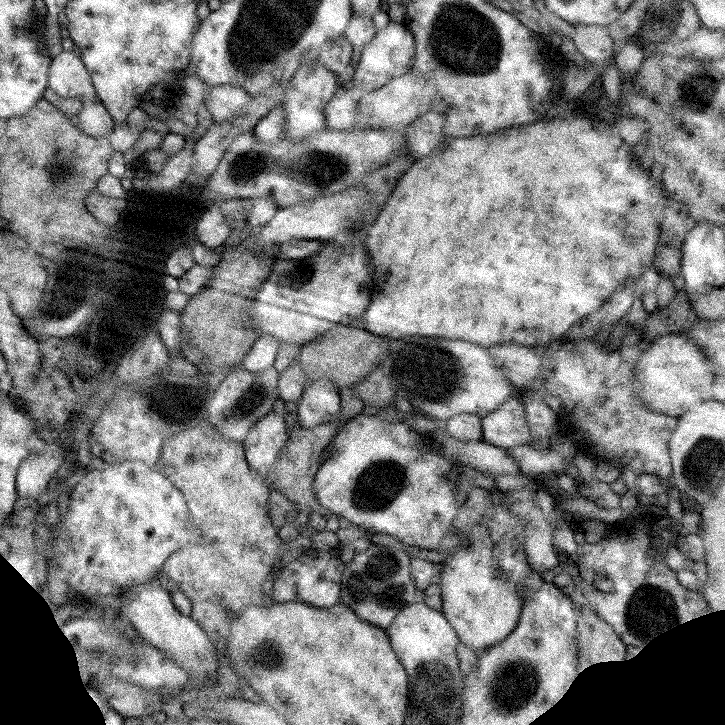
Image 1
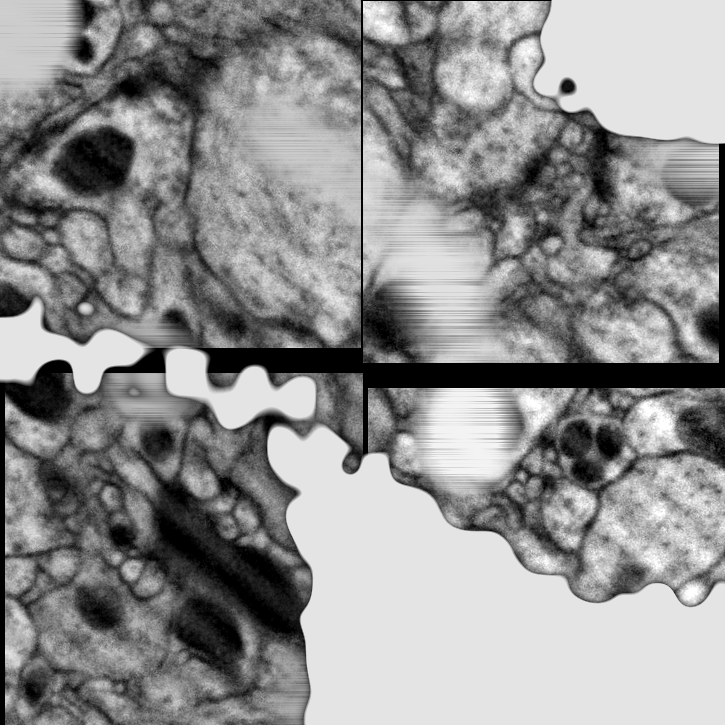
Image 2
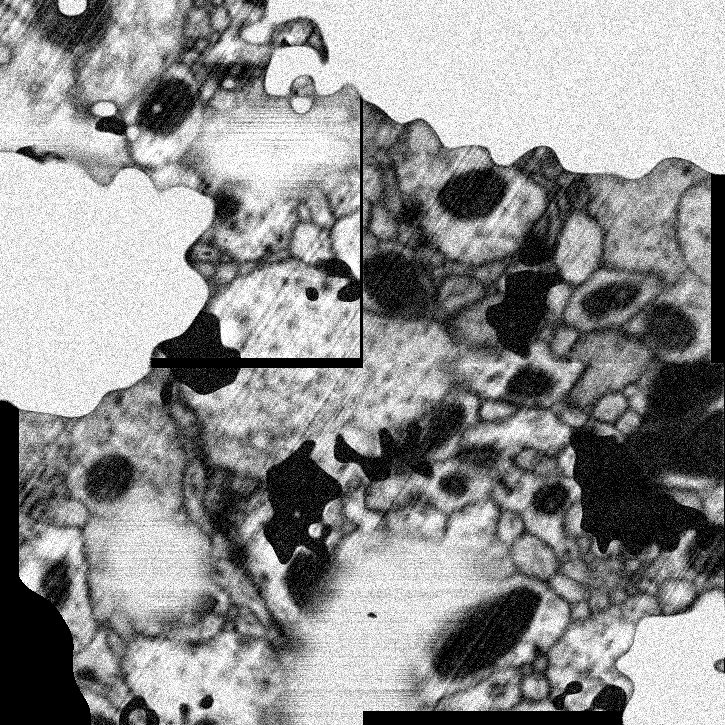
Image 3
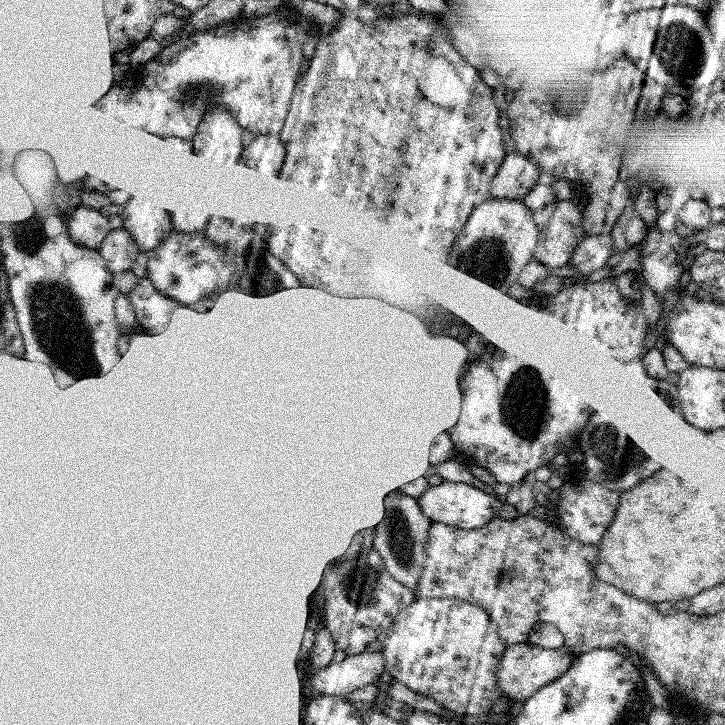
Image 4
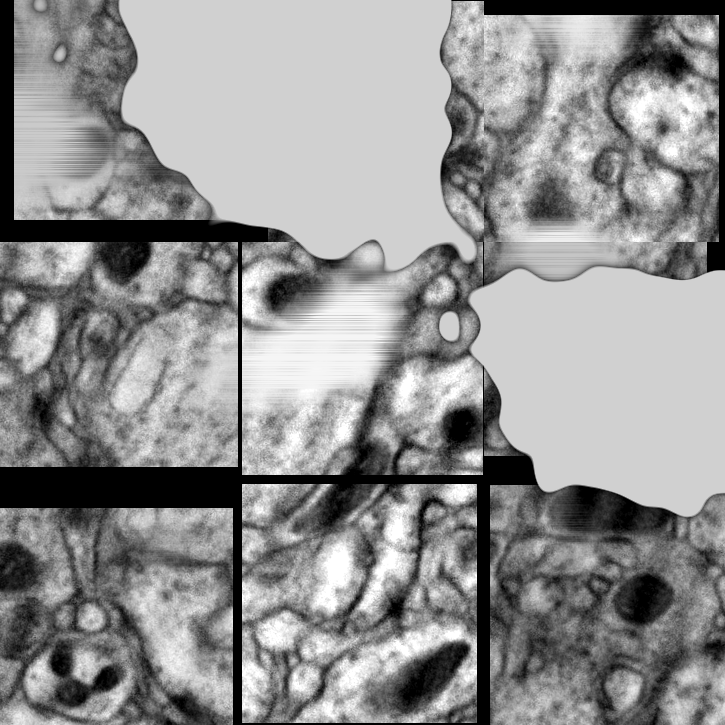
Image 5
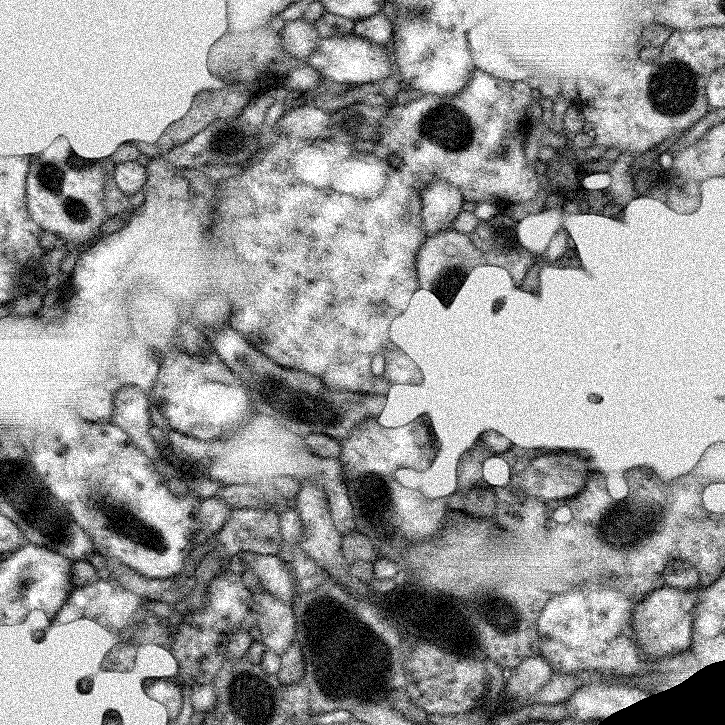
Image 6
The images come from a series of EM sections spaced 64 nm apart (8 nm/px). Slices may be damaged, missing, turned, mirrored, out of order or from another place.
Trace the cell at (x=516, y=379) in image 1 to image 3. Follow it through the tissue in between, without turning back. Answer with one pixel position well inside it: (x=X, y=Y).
(x=310, y=244)

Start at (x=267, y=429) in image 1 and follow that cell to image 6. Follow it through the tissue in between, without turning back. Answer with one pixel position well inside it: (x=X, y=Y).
(x=560, y=476)

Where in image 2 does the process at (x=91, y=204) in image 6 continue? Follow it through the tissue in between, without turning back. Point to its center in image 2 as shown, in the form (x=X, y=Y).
(x=84, y=22)

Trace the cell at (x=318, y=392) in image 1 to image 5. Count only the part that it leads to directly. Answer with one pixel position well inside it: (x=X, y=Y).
(x=441, y=291)

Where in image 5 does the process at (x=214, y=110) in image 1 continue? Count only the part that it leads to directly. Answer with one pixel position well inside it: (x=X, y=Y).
(x=442, y=597)

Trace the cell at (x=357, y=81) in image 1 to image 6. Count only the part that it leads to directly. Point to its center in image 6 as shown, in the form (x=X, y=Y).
(x=136, y=363)

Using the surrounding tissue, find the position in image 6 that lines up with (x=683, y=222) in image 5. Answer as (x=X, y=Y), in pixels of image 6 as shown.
(x=643, y=656)

